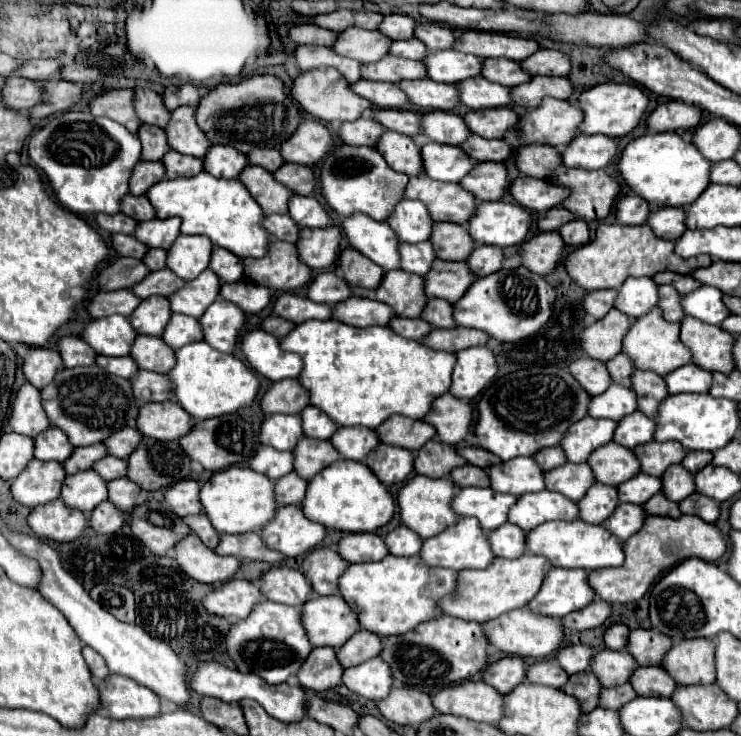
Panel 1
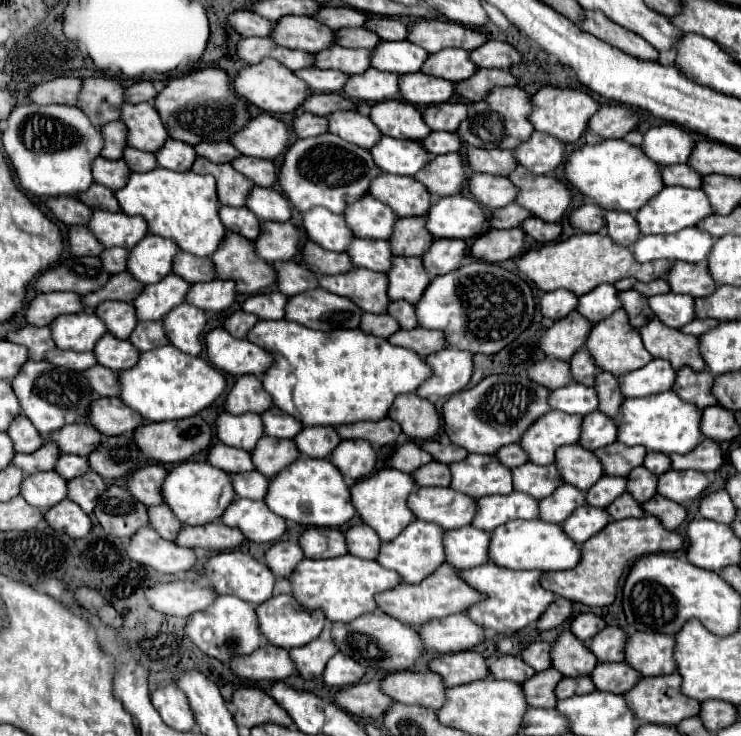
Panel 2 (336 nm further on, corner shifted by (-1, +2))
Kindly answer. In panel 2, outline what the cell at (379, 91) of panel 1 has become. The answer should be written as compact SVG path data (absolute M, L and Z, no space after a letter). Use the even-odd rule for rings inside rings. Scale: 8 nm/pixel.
M305 67L295 71L295 75L309 85L315 93L341 93L343 85L347 83L349 75L339 73L335 69L315 69L315 67Z

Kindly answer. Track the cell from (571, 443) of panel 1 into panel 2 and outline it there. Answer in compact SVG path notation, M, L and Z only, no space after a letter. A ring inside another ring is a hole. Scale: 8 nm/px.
M547 411L523 433L519 445L535 465L549 465L555 459L555 451L561 445L573 445L579 441L583 417L571 417L567 413Z

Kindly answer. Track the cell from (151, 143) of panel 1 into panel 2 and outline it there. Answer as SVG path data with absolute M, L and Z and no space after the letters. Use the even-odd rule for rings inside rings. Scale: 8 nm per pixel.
M111 121L109 125L101 127L101 135L103 135L101 157L121 159L123 149L127 147L127 127L121 121Z

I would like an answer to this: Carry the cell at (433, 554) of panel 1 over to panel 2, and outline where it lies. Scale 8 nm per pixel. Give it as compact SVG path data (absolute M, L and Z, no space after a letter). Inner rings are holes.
M411 521L395 539L383 541L377 563L385 569L399 573L405 583L421 583L429 573L433 573L439 565L443 565L443 529L439 525L427 525L425 521Z

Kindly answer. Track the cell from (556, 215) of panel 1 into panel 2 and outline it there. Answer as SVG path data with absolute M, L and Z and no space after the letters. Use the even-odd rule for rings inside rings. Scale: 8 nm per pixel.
M509 203L501 209L495 209L489 217L489 225L491 229L511 229L511 227L519 227L523 219L527 219L531 213L527 213L527 209Z

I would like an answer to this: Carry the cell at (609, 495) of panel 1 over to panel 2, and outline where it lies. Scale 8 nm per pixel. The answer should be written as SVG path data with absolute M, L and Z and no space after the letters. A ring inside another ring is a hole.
M559 485L555 493L539 501L539 519L547 523L561 523L581 505L585 505L583 491L573 489L573 485Z

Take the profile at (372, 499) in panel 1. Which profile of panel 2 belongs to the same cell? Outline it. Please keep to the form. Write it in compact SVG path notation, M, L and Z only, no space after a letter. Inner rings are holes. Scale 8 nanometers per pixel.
M299 457L269 481L267 495L263 501L273 513L299 525L341 527L355 515L349 487L343 483L343 475L339 473L339 469L335 469L335 465L331 465L331 461L327 459Z

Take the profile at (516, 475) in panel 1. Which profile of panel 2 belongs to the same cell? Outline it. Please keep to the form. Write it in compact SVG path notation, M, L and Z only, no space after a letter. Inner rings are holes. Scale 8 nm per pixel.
M471 453L467 459L451 463L449 471L451 471L449 487L473 499L495 493L507 495L513 491L511 471L499 465L499 461L495 461L493 455Z

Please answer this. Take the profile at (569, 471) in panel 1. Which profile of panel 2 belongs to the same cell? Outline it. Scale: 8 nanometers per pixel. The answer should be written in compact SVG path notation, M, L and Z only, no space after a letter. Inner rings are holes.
M525 463L511 469L511 475L513 475L513 489L527 493L535 499L551 495L563 483L559 473L555 471L555 465L541 467L535 463Z

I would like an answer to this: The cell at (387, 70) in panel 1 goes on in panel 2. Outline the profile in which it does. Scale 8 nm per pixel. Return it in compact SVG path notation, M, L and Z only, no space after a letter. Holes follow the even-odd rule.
M331 45L315 53L313 57L315 57L313 65L317 69L337 69L347 75L355 75L355 73L367 71L371 53L367 49L349 49L349 47Z

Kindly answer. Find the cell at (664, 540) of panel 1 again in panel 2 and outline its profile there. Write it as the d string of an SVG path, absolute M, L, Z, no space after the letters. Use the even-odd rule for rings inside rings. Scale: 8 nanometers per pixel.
M641 517L641 519L621 519L607 523L595 537L587 539L581 545L581 561L573 569L567 571L547 571L541 577L543 589L565 597L573 603L583 603L589 607L605 607L615 601L617 585L623 573L633 565L635 559L651 553L663 551L679 551L683 549L683 537L675 531L665 531L655 517Z

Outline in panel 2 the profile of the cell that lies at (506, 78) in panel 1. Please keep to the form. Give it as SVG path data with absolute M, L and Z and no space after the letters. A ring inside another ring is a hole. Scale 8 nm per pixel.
M443 49L439 53L433 53L427 57L427 61L421 67L423 73L441 77L453 83L471 77L475 69L477 69L475 63L471 63L471 59L467 57L467 51L463 49Z

